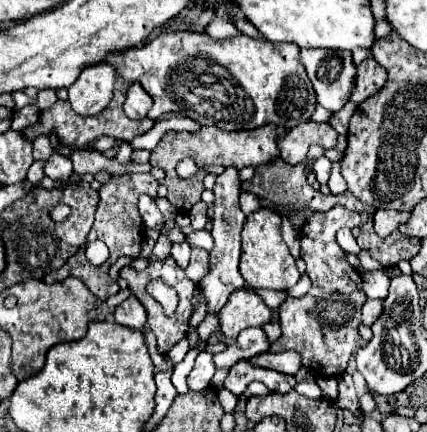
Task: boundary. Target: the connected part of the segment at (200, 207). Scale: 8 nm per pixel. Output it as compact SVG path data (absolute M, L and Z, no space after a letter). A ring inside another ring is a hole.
M199 201L193 205L192 209L189 212L189 217L191 220L190 226L180 228L185 236L193 230L205 228L205 225L207 223L207 210L208 206L203 201Z

